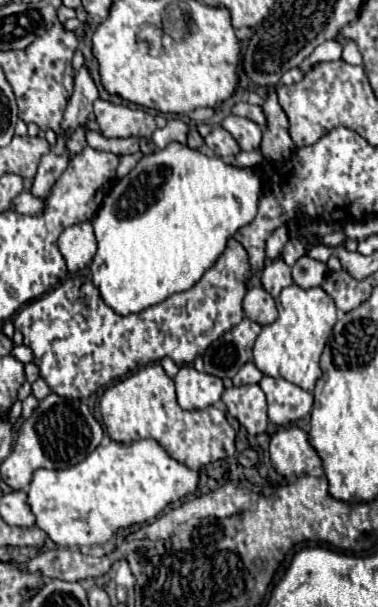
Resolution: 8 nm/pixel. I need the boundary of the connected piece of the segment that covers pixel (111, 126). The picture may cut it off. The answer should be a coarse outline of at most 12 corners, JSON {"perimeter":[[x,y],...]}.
{"perimeter":[[96,99],[104,137],[138,136],[145,155],[156,123],[150,113]]}

